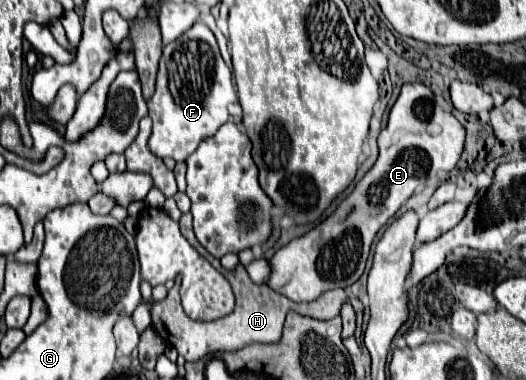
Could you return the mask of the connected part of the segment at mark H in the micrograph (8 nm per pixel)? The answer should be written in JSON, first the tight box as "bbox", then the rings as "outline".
{"bbox":[150,213,348,361],"outline":[[[184,213],[180,217],[180,231],[186,237],[189,243],[205,257],[212,266],[226,275],[226,279],[232,283],[234,295],[236,295],[236,307],[230,315],[216,319],[216,321],[192,321],[186,313],[180,302],[180,284],[181,278],[175,279],[175,285],[168,291],[168,297],[164,301],[156,301],[150,305],[150,315],[152,315],[152,325],[156,331],[160,331],[160,337],[166,339],[170,345],[174,345],[178,349],[178,353],[186,359],[186,361],[198,361],[202,357],[206,357],[208,353],[218,353],[218,351],[240,351],[242,347],[250,345],[250,343],[278,343],[282,339],[282,327],[284,327],[284,319],[286,313],[292,309],[300,315],[312,317],[312,319],[334,319],[340,315],[342,305],[346,303],[348,295],[344,289],[334,289],[326,295],[322,295],[322,299],[316,299],[314,303],[294,303],[290,299],[286,299],[284,295],[278,295],[276,291],[270,291],[266,285],[256,285],[252,283],[252,279],[248,277],[246,269],[242,265],[238,265],[236,269],[225,269],[221,266],[220,260],[210,255],[194,237],[192,231],[192,215]]]}

